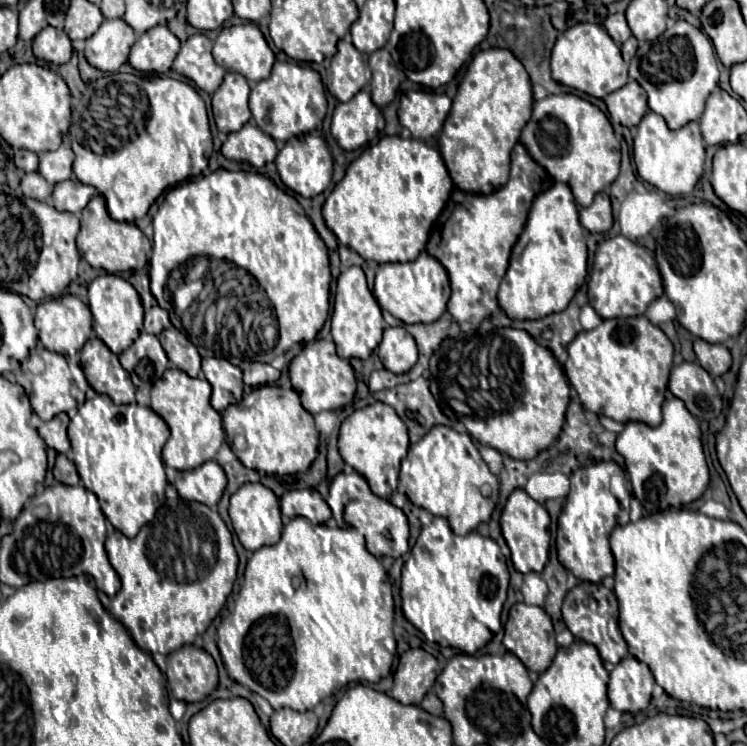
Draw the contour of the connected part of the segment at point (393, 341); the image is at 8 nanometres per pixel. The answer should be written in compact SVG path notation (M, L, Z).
M388 327L384 329L384 339L378 347L378 357L388 371L402 375L416 365L418 347L414 337L404 327Z

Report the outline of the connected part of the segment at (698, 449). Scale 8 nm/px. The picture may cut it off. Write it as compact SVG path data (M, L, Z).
M676 397L664 403L664 419L658 427L652 429L638 421L626 423L624 431L618 435L616 449L626 459L626 471L636 499L648 511L666 511L688 505L700 499L710 481L700 441L700 427Z

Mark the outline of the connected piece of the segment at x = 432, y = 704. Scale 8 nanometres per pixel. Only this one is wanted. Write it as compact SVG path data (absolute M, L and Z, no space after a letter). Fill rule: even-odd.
M432 691L424 697L424 701L420 703L420 707L426 709L428 713L432 713L434 717L440 717L442 715L442 703L440 703L440 699Z

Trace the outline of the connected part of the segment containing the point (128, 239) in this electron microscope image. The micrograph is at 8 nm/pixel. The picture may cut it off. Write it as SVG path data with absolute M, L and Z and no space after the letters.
M102 195L92 197L92 201L82 211L80 233L76 237L76 245L78 245L82 259L86 259L94 269L106 269L108 273L142 269L148 263L146 255L150 251L150 241L146 239L146 235L136 225L118 223L108 215Z

